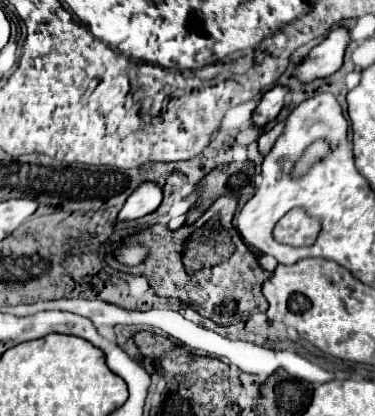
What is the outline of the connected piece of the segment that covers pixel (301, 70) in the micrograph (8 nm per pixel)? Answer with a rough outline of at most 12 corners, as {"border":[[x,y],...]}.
{"border":[[334,29],[298,65],[300,83],[342,67],[350,33]]}

